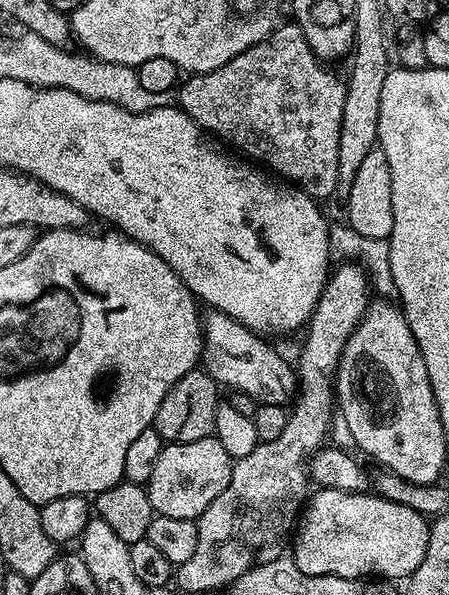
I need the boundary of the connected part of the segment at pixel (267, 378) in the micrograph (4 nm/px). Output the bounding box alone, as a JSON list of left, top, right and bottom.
[201,311,299,406]

